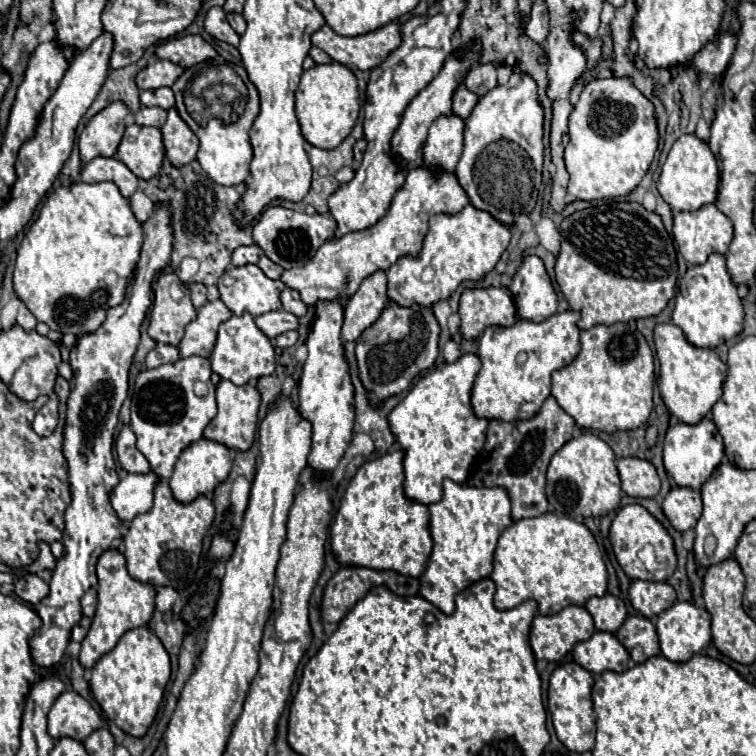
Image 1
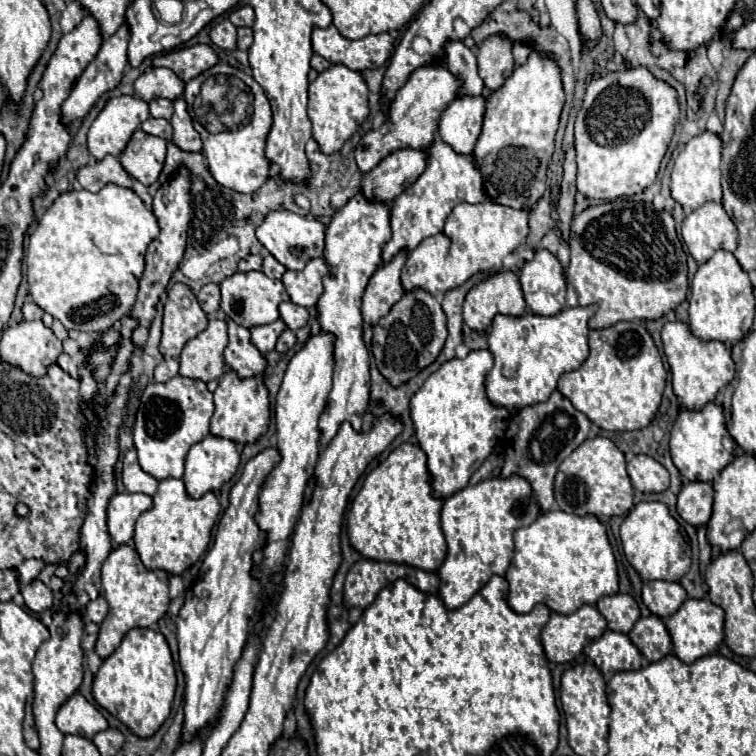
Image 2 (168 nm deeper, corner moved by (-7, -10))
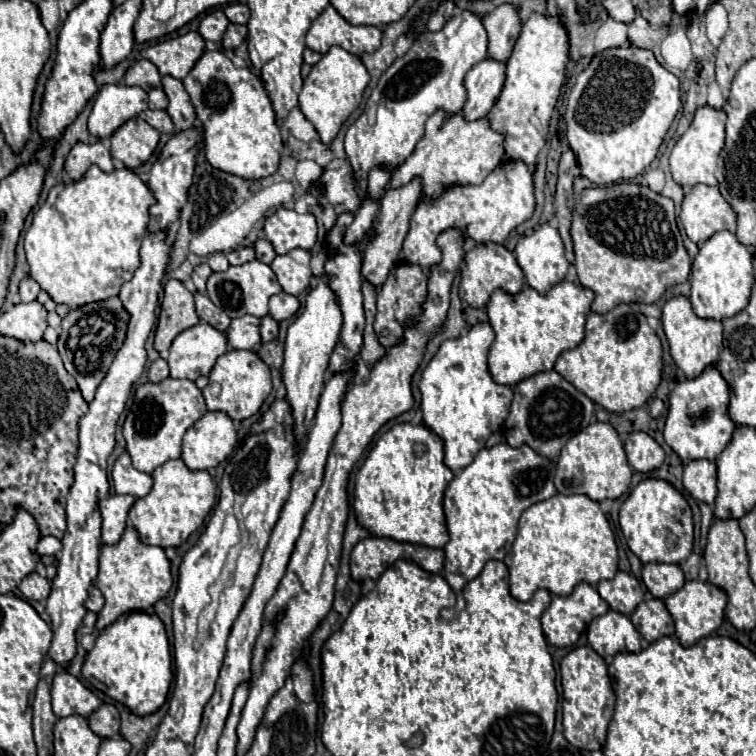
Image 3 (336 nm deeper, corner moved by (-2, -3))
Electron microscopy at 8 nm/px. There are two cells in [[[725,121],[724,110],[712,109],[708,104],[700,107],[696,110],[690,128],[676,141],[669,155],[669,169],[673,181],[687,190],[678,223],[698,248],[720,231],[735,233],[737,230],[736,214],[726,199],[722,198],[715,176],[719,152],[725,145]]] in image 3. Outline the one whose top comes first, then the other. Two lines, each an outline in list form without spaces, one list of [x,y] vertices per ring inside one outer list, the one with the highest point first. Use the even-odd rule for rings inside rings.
[[[708,104],[696,110],[690,128],[676,141],[669,155],[670,173],[677,185],[686,190],[698,184],[717,186],[715,171],[719,152],[725,145],[725,121],[724,110],[712,109]]]
[[[698,184],[686,191],[682,201],[678,223],[682,226],[686,236],[694,242],[698,248],[701,247],[712,235],[720,231],[730,231],[735,233],[737,230],[737,217],[726,199],[722,198],[718,186],[709,187]]]

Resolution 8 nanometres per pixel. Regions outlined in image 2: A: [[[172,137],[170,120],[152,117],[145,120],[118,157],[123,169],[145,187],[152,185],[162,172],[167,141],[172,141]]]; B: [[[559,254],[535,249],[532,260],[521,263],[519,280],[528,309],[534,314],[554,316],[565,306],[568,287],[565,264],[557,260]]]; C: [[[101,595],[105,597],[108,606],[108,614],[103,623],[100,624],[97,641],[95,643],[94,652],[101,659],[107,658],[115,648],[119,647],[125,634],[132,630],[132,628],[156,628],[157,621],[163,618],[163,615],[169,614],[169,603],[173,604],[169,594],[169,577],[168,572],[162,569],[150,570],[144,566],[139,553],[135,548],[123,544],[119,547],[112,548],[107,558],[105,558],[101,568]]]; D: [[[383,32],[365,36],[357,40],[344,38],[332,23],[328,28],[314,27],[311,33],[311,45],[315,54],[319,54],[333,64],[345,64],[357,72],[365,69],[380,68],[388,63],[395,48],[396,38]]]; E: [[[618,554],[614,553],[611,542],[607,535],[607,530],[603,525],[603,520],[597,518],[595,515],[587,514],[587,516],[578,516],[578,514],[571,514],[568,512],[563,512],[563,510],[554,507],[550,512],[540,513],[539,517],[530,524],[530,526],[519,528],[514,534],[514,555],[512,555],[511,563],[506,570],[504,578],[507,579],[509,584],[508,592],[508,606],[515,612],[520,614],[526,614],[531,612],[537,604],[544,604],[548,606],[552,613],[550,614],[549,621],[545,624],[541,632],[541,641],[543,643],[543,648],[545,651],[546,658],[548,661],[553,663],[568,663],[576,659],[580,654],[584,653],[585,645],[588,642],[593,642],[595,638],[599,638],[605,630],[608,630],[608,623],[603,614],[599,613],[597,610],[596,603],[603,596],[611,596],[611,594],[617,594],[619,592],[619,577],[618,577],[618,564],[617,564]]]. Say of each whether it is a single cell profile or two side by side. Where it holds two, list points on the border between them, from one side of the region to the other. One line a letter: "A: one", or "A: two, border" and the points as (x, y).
A: two, border (140, 129), (142, 128), (152, 135), (158, 135), (166, 141)
B: one
C: one
D: one
E: two, border (595, 605), (585, 603), (570, 613), (552, 612)

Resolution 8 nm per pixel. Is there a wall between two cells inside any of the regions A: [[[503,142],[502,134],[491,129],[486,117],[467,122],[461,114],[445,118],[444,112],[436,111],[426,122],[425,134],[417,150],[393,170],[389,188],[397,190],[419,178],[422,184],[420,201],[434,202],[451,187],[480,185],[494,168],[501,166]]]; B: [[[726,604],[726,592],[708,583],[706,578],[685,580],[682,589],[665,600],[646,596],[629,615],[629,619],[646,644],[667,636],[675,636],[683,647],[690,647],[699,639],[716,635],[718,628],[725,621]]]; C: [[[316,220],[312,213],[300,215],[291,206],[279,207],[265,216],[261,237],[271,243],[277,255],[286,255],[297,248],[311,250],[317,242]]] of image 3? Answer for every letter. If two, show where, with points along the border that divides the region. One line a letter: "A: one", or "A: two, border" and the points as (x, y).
A: one
B: two, border (664, 600), (665, 609), (673, 621), (675, 635)
C: one

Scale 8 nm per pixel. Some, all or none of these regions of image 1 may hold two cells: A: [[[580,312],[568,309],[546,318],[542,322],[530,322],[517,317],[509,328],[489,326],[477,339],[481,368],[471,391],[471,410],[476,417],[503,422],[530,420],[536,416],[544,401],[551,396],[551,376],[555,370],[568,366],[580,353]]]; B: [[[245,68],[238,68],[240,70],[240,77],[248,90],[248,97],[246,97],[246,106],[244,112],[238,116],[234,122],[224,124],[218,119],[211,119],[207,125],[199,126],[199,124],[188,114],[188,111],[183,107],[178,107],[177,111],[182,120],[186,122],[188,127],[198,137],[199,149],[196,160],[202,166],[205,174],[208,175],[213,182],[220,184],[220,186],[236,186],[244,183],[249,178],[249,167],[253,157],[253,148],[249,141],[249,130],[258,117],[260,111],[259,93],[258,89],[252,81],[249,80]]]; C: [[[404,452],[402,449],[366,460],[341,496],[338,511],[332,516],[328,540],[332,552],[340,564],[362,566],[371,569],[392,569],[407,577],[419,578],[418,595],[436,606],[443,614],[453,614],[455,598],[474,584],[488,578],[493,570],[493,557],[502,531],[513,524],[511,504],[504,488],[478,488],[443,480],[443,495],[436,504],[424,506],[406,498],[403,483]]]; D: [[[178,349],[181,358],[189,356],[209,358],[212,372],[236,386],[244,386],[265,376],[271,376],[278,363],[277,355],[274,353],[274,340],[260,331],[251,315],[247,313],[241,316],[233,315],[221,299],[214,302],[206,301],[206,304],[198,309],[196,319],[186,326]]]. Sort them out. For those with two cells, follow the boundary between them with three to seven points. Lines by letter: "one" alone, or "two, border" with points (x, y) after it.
A: one
B: one
C: two, border (428, 507), (428, 528), (432, 547), (427, 563), (419, 577)
D: two, border (232, 316), (219, 324), (209, 357)

